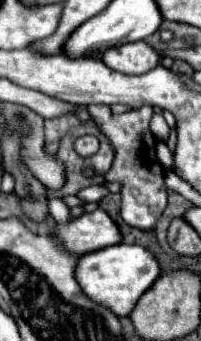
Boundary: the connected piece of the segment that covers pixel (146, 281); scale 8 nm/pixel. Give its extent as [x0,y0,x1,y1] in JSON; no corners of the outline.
[75,243,159,317]

